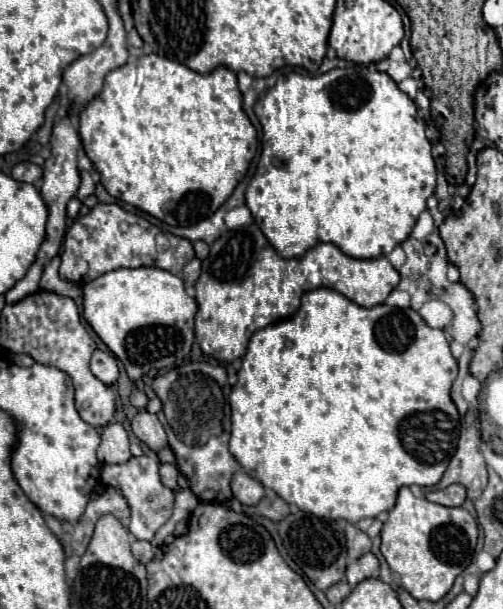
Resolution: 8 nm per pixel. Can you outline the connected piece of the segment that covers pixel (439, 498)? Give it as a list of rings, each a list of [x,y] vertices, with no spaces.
[[[450,484],[444,490],[428,492],[426,498],[442,506],[462,506],[462,502],[466,500],[466,488],[462,488],[462,484]]]

